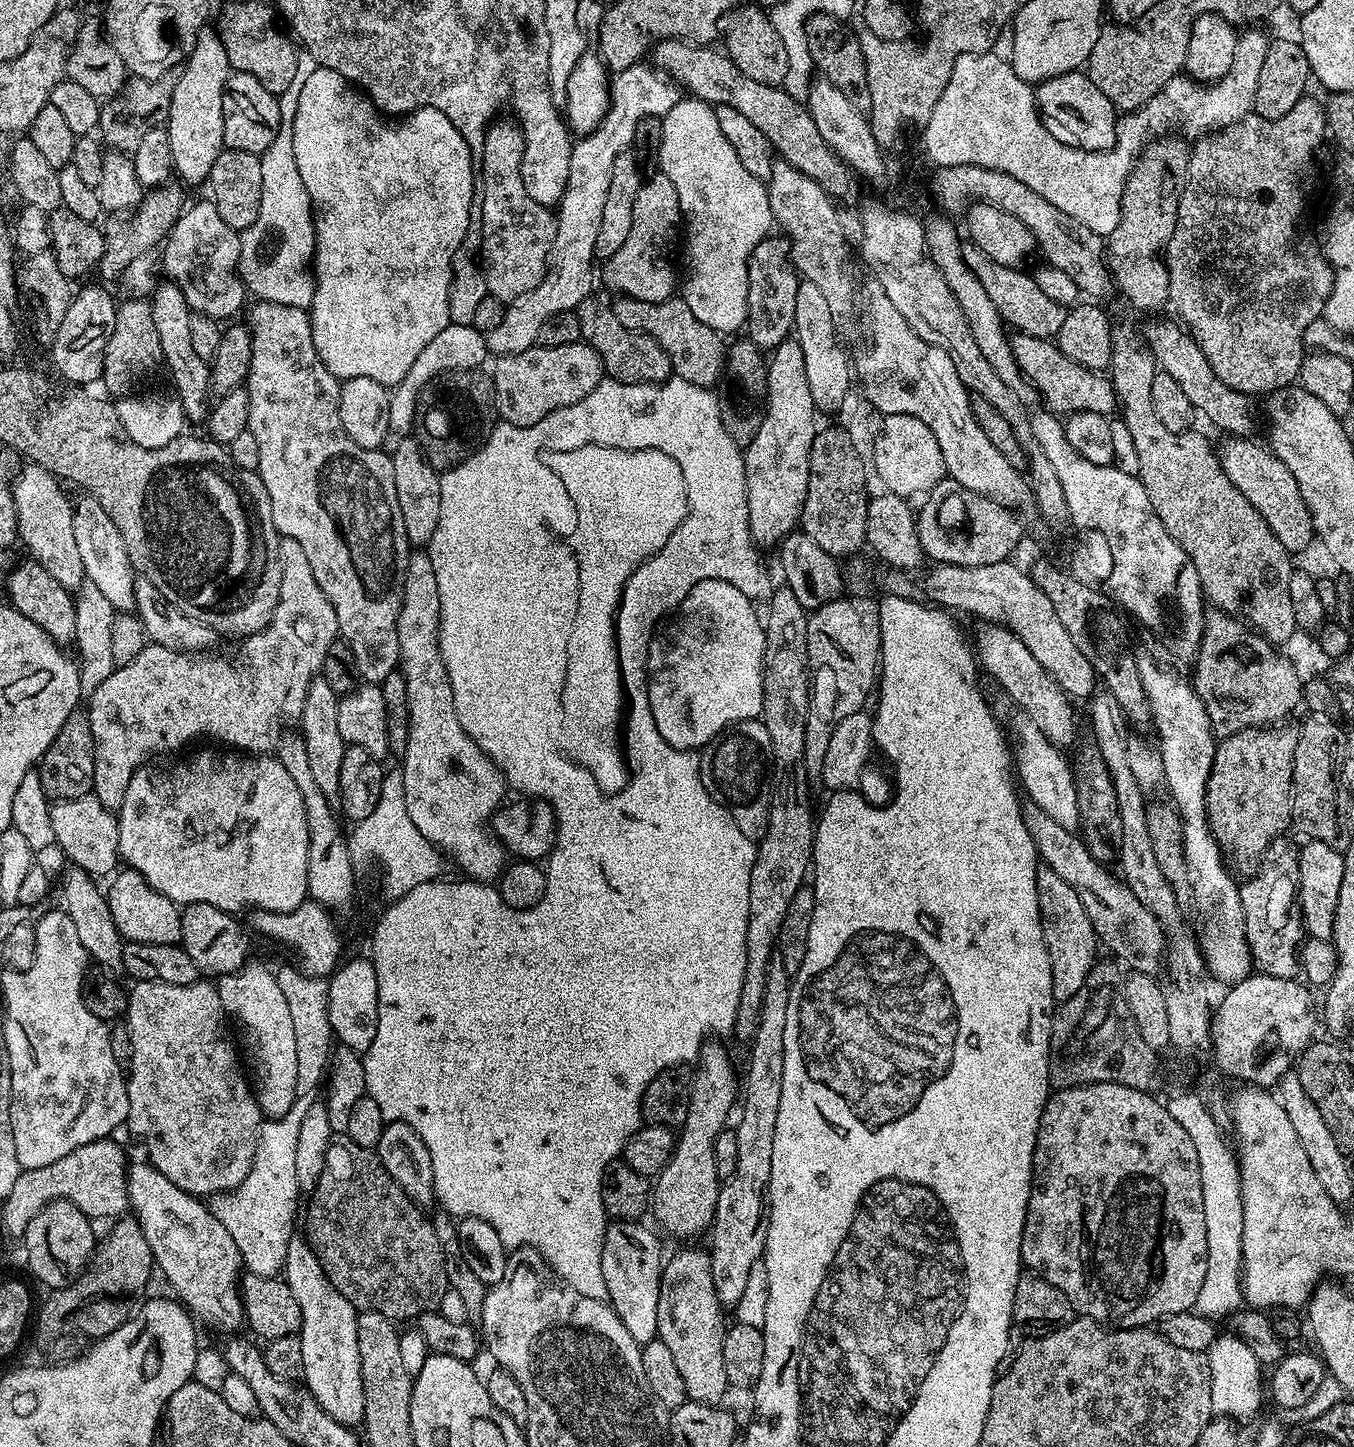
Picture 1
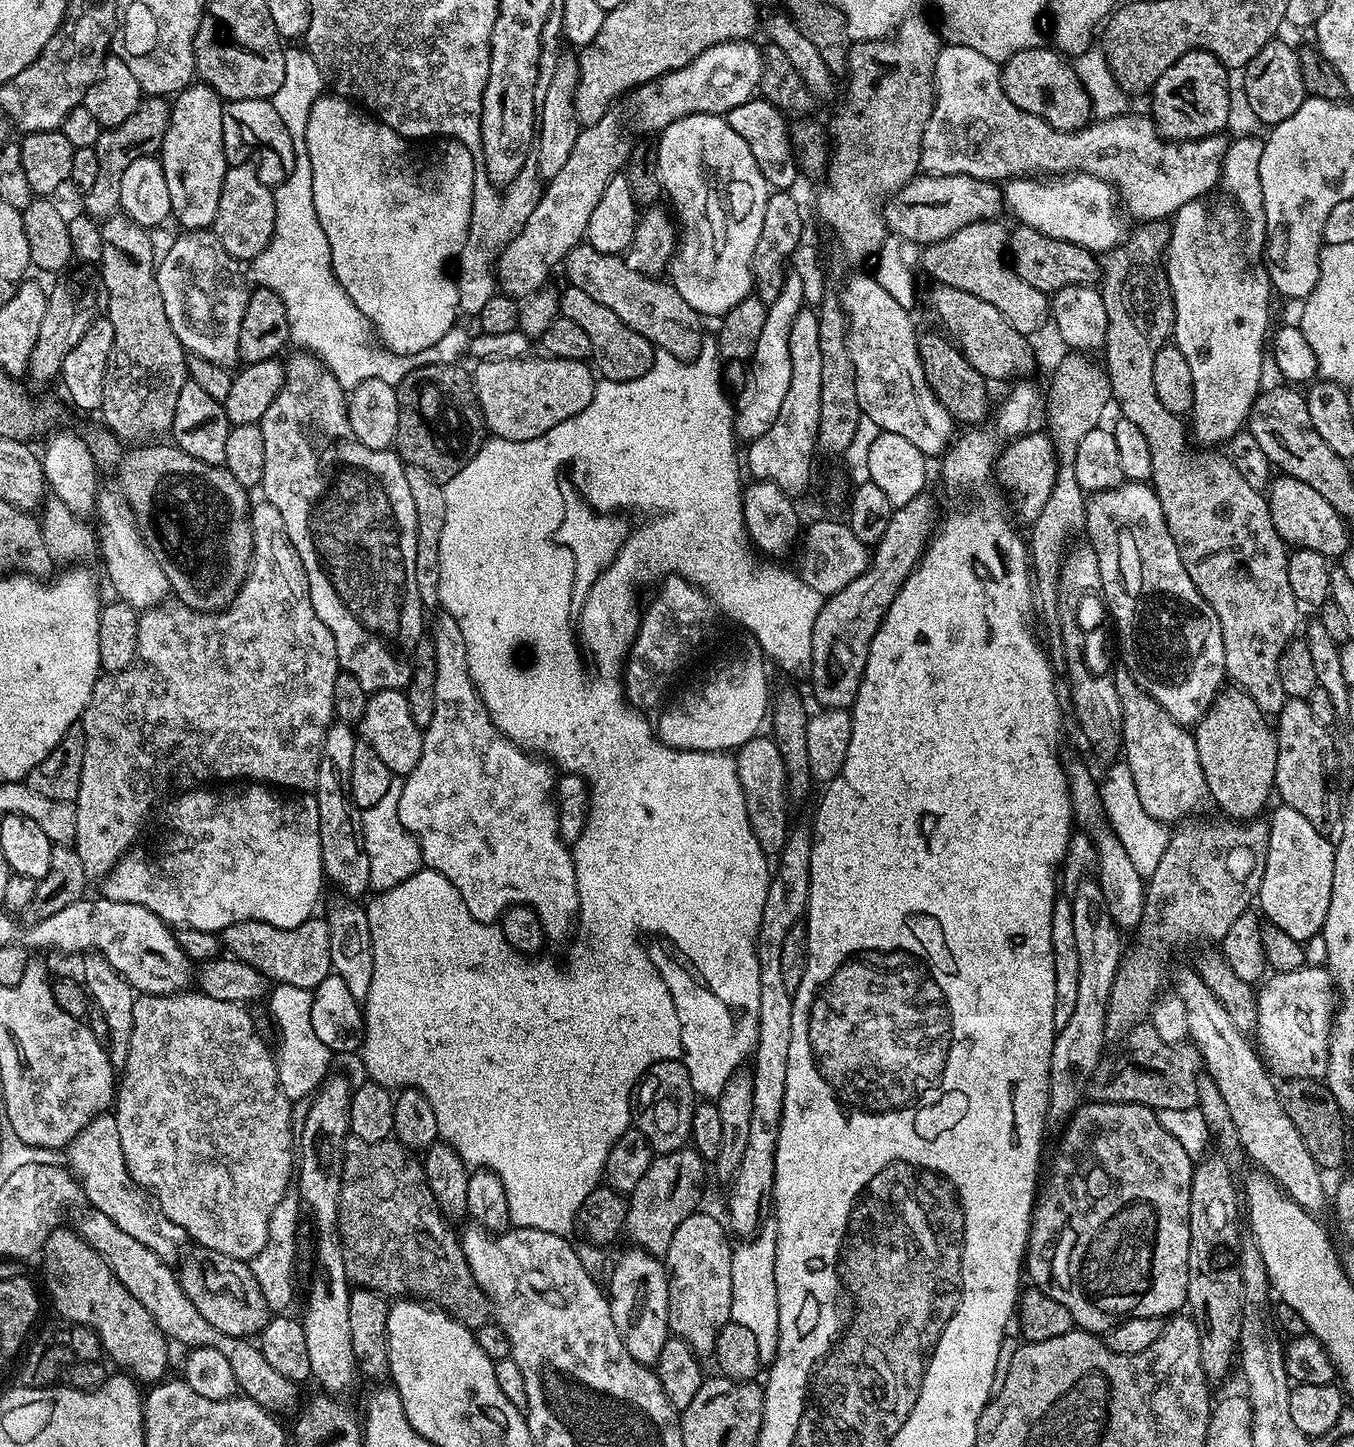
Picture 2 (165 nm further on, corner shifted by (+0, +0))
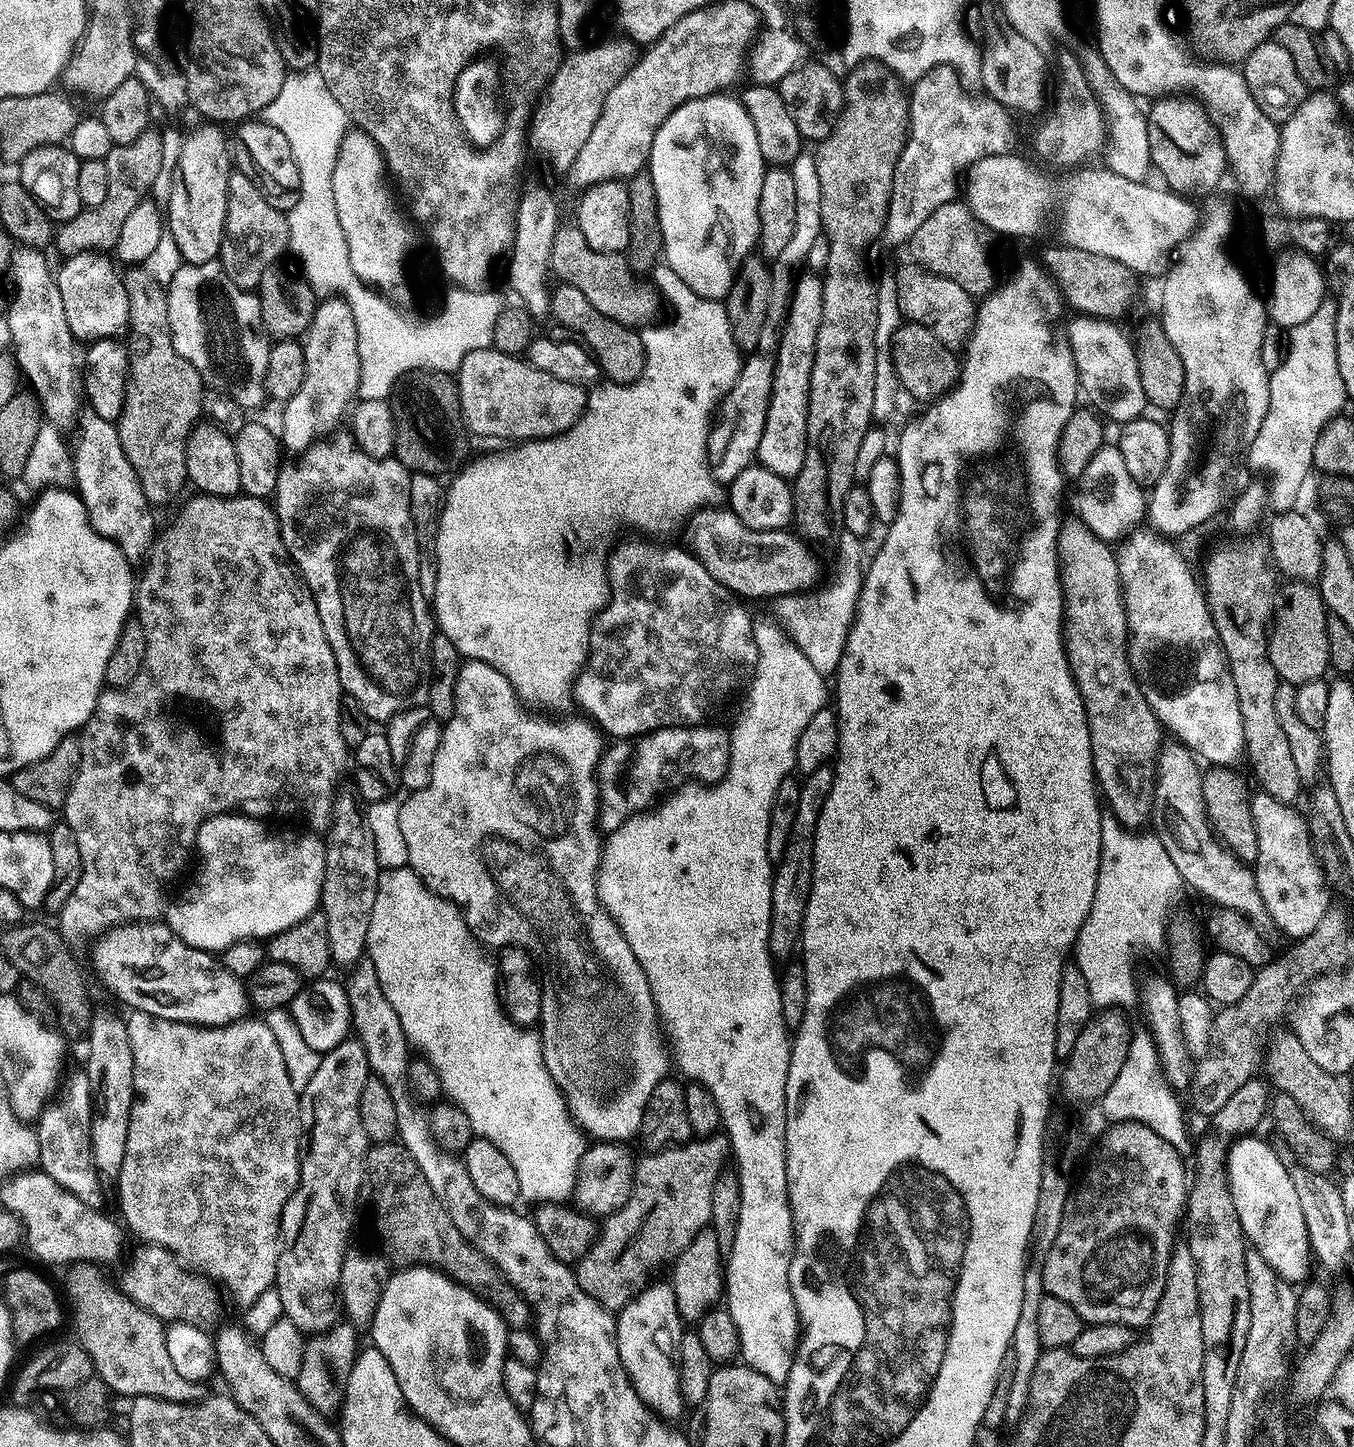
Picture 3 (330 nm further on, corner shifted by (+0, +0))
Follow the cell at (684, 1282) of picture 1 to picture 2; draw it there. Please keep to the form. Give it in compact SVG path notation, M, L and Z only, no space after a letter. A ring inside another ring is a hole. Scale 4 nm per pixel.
M705 1210L692 1212L674 1230L666 1253L668 1269L668 1326L672 1336L682 1338L701 1358L716 1351L722 1326L732 1320L732 1253L725 1225ZM724 1228L725 1232L724 1233ZM728 1235L728 1236L727 1236Z

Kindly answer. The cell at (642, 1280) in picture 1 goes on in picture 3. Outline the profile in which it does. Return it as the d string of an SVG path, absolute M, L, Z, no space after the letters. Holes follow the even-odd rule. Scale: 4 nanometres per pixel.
M649 1283L643 1292L620 1309L616 1316L616 1341L622 1366L632 1379L640 1401L657 1417L671 1422L675 1416L686 1411L680 1383L680 1366L673 1352L680 1346L682 1321L671 1283L656 1283ZM668 1348L672 1348L672 1352Z

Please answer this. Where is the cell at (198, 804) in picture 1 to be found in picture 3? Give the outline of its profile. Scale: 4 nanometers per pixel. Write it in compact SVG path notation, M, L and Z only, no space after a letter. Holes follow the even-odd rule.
M223 812L221 816L211 816L202 822L195 847L198 860L200 856L200 873L189 886L188 893L166 912L168 927L182 942L201 948L203 952L220 954L241 942L260 942L277 936L317 911L324 881L325 841L316 834L283 836L280 832L271 832L264 824L267 823L263 819L235 812Z

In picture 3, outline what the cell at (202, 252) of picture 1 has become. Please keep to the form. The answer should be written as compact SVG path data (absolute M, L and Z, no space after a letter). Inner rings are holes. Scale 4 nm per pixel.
M219 259L205 264L181 263L166 286L170 334L174 338L174 350L196 367L211 391L220 392L238 407L251 410L269 399L266 378L270 336L260 316L259 295L243 292L224 273L220 263Z

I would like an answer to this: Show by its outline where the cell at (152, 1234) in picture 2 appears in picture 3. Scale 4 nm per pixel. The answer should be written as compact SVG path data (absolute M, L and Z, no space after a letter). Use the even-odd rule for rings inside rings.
M84 1070L66 1076L34 1124L40 1147L38 1164L47 1176L58 1182L58 1186L70 1190L74 1198L86 1202L92 1208L100 1208L104 1200L100 1193L102 1183L92 1161L91 1150L92 1083Z

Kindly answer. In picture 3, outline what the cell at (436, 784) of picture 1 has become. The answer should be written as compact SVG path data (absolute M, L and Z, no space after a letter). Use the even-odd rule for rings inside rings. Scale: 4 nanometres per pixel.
M469 659L467 662L461 663L459 678L456 680L456 711L453 712L452 717L443 725L442 739L438 748L438 754L434 756L434 766L432 767L432 777L430 782L422 790L405 795L400 800L400 809L398 810L398 823L399 829L402 830L403 840L406 841L407 853L409 855L407 867L414 870L414 874L418 874L418 878L425 884L428 889L436 896L441 896L443 900L448 900L451 904L455 904L460 909L461 915L464 916L465 923L468 924L468 931L472 933L473 937L485 949L496 948L495 950L503 950L505 948L511 948L513 946L517 948L524 948L533 957L548 960L544 964L544 972L548 977L543 977L542 987L540 989L540 1001L542 1002L542 1010L540 1011L540 1018L538 1021L538 1035L544 1046L544 1065L546 1070L550 1074L550 1078L556 1084L557 1090L564 1098L564 1105L568 1109L568 1115L573 1121L593 1141L596 1142L628 1142L632 1136L635 1137L640 1131L642 1126L642 1114L644 1113L644 1107L646 1102L650 1102L650 1094L654 1094L654 1086L658 1086L658 1082L669 1079L670 1072L668 1072L668 1060L670 1064L670 1048L664 1045L664 1036L666 1040L666 1032L662 1027L662 1021L660 1019L660 1011L656 1008L656 1003L652 997L652 991L650 990L650 982L646 978L646 974L642 970L642 966L638 962L638 958L634 954L634 950L630 950L630 942L626 942L626 938L622 934L622 930L616 924L616 921L612 919L612 916L602 905L600 904L599 890L597 888L597 872L600 868L600 857L602 853L602 832L596 829L596 811L600 808L600 788L596 785L596 767L600 764L600 755L604 752L604 740L601 729L597 727L595 723L589 722L587 719L579 718L580 720L551 720L548 716L539 716L536 712L527 712L525 701L521 699L519 693L516 692L516 687L509 682L508 679L498 671L494 666L490 666L486 662L481 660Z

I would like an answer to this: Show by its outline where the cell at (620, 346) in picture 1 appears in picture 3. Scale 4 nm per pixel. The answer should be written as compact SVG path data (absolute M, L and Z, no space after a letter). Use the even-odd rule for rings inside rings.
M557 283L551 289L552 307L551 319L556 319L564 328L577 332L579 339L583 341L589 352L592 353L597 364L600 365L601 373L614 384L633 384L642 374L644 369L644 343L639 331L635 327L619 324L606 314L598 314L594 306L590 306L590 298L582 294L569 284Z

